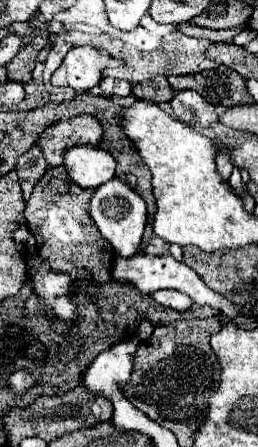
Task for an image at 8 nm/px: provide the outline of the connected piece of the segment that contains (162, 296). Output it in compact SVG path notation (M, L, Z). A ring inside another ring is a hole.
M174 289L156 291L156 293L152 293L152 297L160 305L170 307L170 309L176 309L176 311L188 311L194 305L194 301L186 293L180 293L180 291L174 291Z

